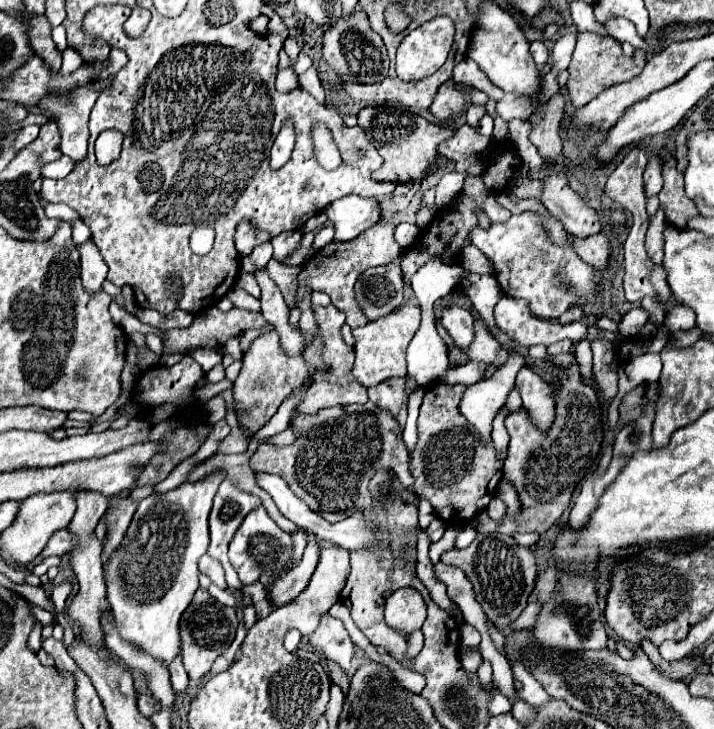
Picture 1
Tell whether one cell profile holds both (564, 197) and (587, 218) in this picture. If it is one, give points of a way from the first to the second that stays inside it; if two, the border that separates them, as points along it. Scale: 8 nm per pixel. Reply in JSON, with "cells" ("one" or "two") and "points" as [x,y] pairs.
{"cells":"one","points":[[576,212]]}

